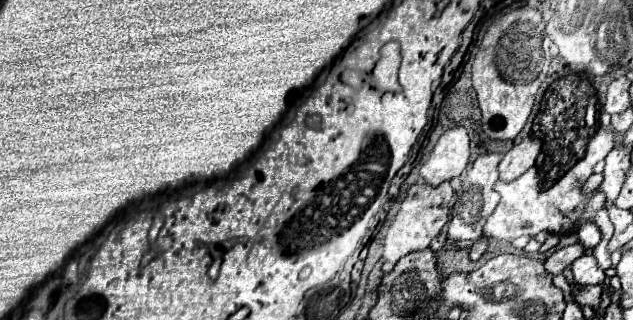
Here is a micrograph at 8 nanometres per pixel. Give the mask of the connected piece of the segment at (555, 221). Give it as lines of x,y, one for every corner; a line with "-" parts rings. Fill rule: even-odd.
608,128
598,130
592,136
592,140
588,142
586,156
580,162
576,162
564,176
560,176
560,180
556,180
548,188
544,188
544,182
548,182
548,178
540,176
538,168
526,170
526,174
522,174
520,178
516,178
512,182
498,180
494,184
494,190
500,194
500,204
496,206
492,216
488,218
488,222
484,226
484,236
496,238
496,240
514,240
518,236
530,236
532,238
542,230
546,230
548,234
556,234
556,236
576,234
580,224
582,224
584,208
588,206
590,198
598,192
598,190
594,190
590,194
584,194
582,186
592,176
592,168
596,166
596,162
604,160
606,154
614,146
616,146
616,134

